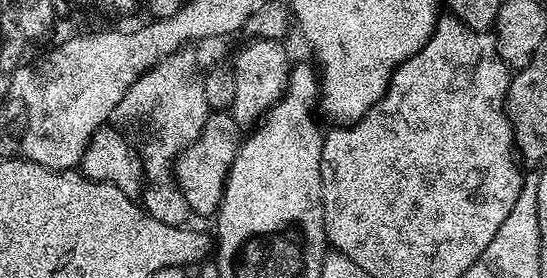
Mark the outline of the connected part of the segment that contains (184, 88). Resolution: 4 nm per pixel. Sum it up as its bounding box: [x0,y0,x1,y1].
[114,47,210,227]

